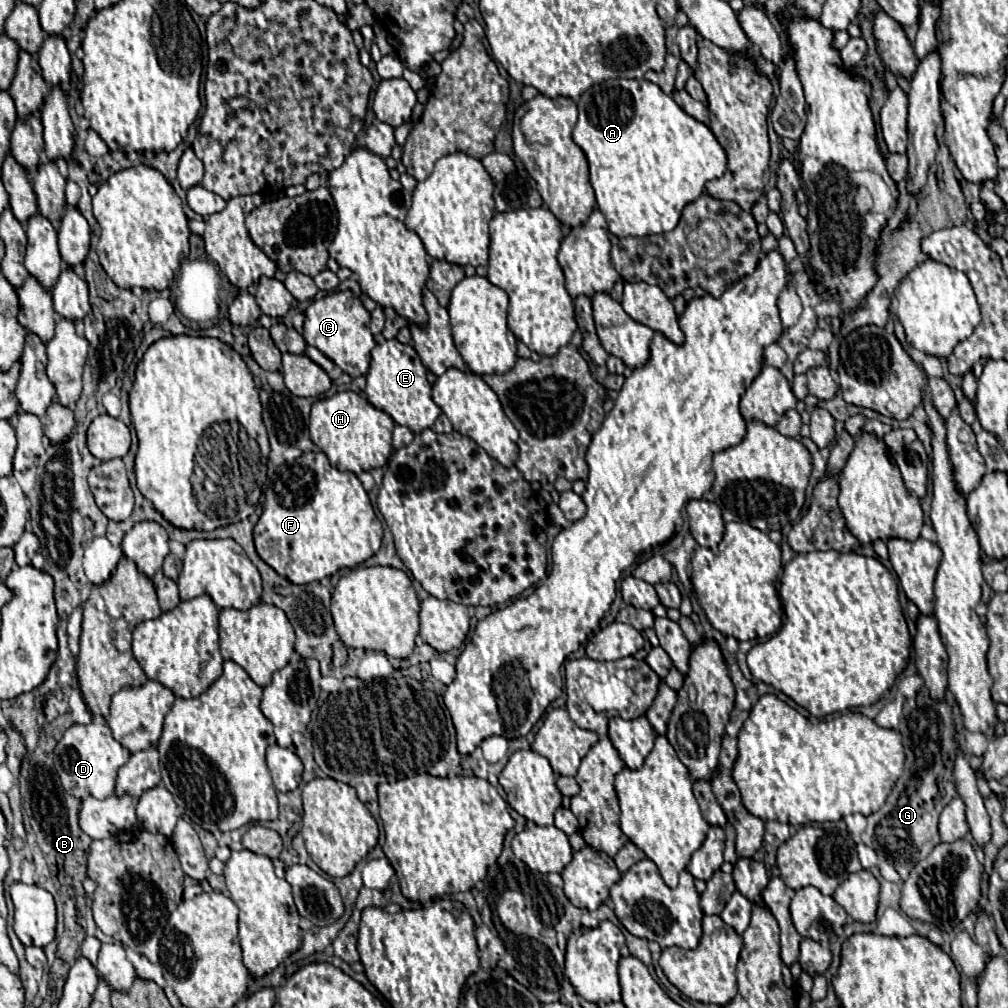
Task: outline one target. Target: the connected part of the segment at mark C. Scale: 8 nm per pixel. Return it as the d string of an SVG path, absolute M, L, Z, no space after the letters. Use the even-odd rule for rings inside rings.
M336 290L334 294L314 300L306 308L304 318L306 320L304 320L302 334L310 346L316 346L322 354L326 354L330 360L334 360L346 374L350 374L350 376L366 374L368 364L370 364L370 350L376 346L376 342L368 328L370 312L362 306L360 298L352 290ZM344 292L348 292L348 306L346 306Z

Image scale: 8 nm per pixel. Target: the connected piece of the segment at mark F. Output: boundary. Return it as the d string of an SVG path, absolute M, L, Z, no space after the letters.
M304 452L292 464L280 464L268 478L264 490L264 510L254 526L254 544L260 558L290 582L308 584L328 578L342 568L356 568L378 552L380 540L382 524L374 514L362 482L356 478L356 474L330 466L324 452Z

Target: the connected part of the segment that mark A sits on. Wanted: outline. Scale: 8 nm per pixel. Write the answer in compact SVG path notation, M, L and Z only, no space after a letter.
M604 80L588 88L578 100L578 122L574 142L584 150L590 164L590 182L596 192L596 206L604 212L610 232L618 238L664 234L676 228L682 208L704 192L708 180L726 172L726 152L712 130L688 116L672 96L648 80Z

